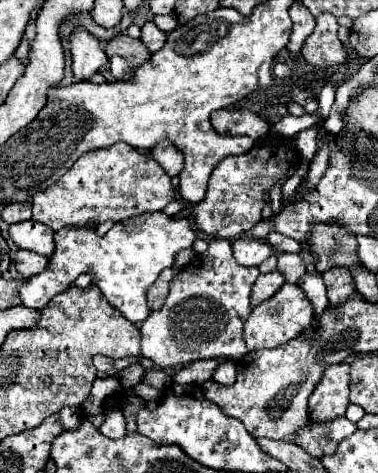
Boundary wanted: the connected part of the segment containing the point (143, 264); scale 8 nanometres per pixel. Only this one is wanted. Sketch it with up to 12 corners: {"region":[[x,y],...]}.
{"region":[[163,212],[55,232],[47,268],[19,288],[41,310],[81,272],[139,324],[147,288],[191,248]]}

